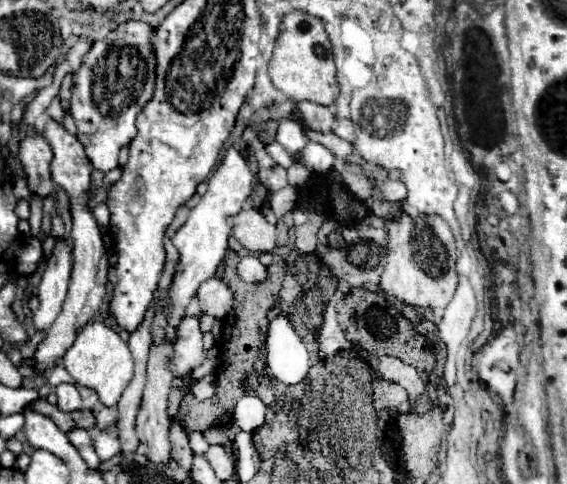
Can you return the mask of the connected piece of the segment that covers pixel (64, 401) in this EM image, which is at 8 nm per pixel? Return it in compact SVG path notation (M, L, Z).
M59 384L55 388L55 394L57 394L57 406L63 410L63 412L75 412L75 410L81 410L81 396L77 392L77 388L73 384Z

